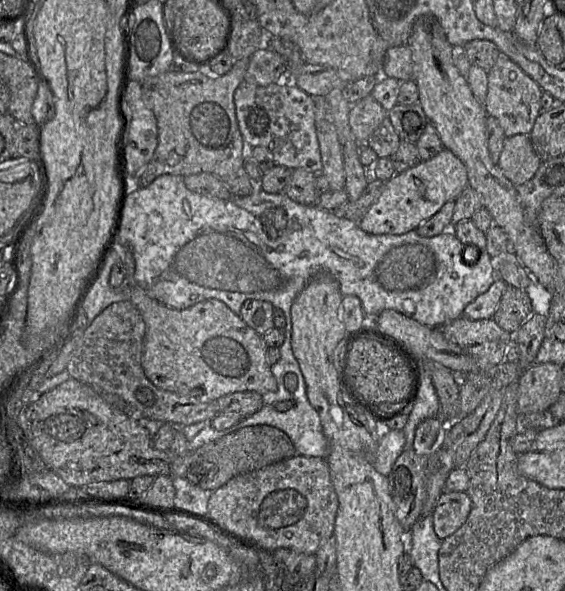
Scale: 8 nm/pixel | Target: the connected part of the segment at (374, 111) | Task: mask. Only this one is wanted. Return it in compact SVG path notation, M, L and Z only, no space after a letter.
M371 94L350 106L349 125L359 143L366 143L386 118L387 111Z

